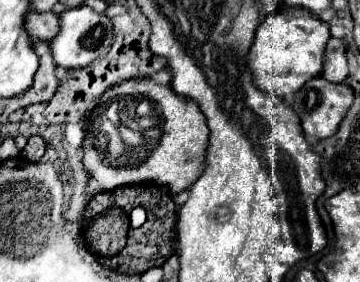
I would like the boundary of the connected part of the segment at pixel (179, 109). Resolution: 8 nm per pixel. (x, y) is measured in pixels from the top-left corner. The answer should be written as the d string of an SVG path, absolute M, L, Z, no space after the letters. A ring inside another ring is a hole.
M133 78L117 88L109 88L103 94L103 100L97 104L97 108L89 114L89 124L87 124L87 136L83 142L83 166L85 170L99 182L101 190L115 190L121 186L131 186L131 184L141 184L141 182L155 182L161 186L167 186L173 194L189 188L205 170L205 152L207 152L207 138L209 128L205 124L205 116L201 114L199 106L185 98L175 94L169 86L157 84L151 78ZM117 108L117 128L121 132L121 140L125 142L121 154L115 154L113 146L113 122L115 114L111 116L109 110Z

